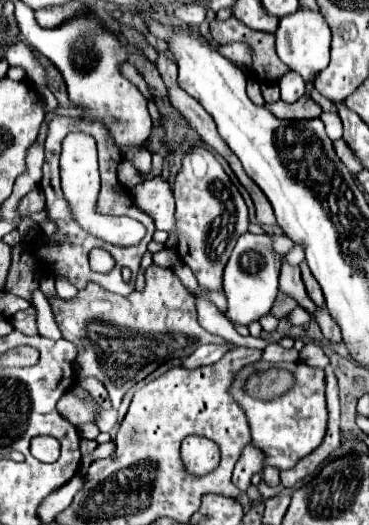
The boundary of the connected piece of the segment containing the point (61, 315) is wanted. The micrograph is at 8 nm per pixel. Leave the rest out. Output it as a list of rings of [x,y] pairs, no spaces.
[[[157,265],[147,267],[145,289],[141,293],[133,291],[131,295],[123,297],[109,293],[99,285],[87,285],[69,301],[59,297],[47,299],[63,339],[77,347],[77,379],[99,379],[105,385],[115,409],[119,407],[125,391],[143,381],[159,365],[171,359],[185,359],[185,355],[191,355],[199,345],[205,343],[227,343],[199,325],[195,297],[183,287],[173,271]]]

